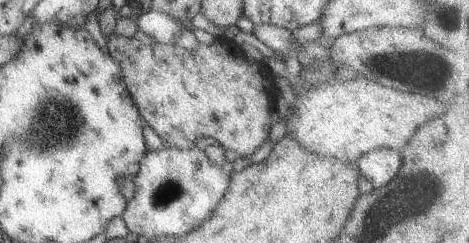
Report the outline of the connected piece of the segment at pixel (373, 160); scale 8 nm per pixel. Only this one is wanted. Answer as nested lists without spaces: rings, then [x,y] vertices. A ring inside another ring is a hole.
[[[389,148],[374,149],[360,155],[356,164],[373,187],[380,188],[398,174],[402,166],[402,152]]]

